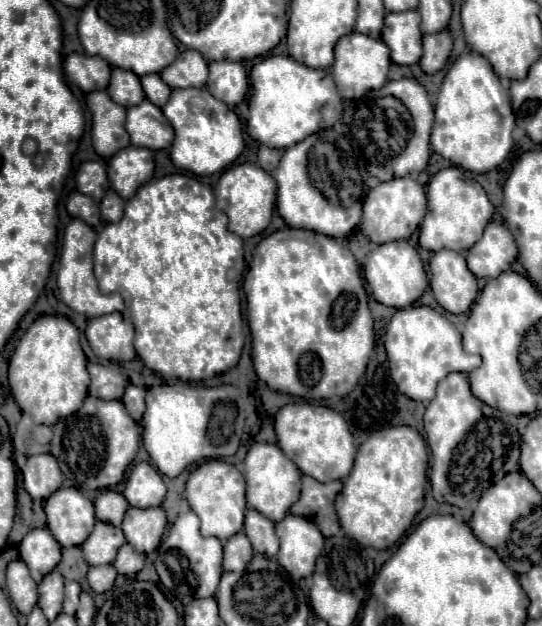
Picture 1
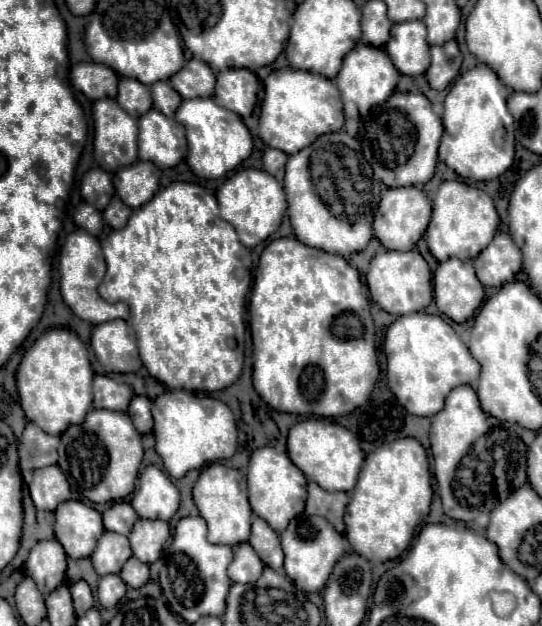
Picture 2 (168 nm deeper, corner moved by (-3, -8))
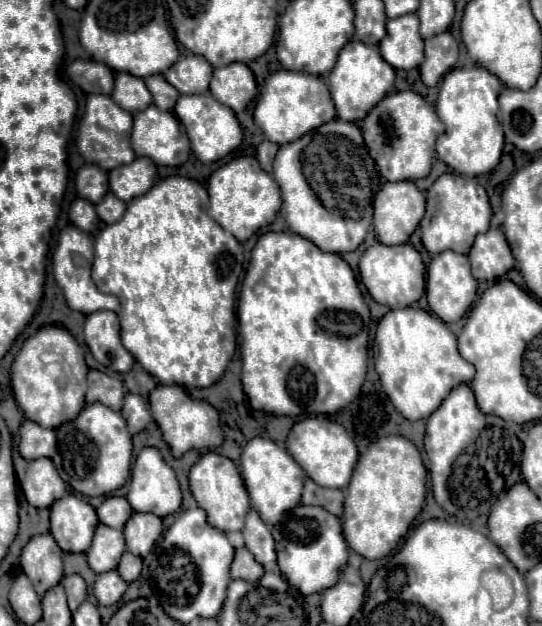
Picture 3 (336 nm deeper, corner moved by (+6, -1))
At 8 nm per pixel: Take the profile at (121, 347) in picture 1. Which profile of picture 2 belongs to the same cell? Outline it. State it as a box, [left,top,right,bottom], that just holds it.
[92,319,142,373]

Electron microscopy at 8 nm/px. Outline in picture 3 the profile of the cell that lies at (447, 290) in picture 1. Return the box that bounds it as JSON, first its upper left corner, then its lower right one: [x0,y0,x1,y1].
[427,250,477,322]

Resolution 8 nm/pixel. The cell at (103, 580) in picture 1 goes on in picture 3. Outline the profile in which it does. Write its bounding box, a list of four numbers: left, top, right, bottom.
[93,570,127,606]

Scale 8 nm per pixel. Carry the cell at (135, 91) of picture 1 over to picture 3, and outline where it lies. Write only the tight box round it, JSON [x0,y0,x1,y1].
[111,74,151,112]

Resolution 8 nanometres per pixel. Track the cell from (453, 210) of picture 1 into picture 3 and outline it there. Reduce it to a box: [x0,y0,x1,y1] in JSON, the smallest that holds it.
[421,174,491,256]

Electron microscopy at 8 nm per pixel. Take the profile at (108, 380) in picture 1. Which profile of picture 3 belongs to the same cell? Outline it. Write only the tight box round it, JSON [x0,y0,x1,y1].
[87,370,125,410]

